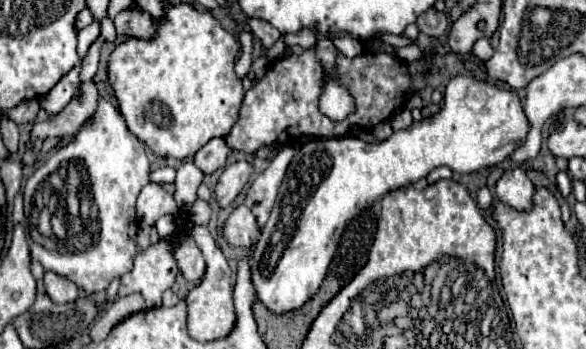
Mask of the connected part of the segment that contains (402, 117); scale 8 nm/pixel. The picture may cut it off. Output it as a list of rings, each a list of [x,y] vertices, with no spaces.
[[[402,108],[398,110],[392,118],[390,118],[390,124],[394,130],[402,130],[402,128],[408,128],[412,124],[412,114],[408,108]]]

